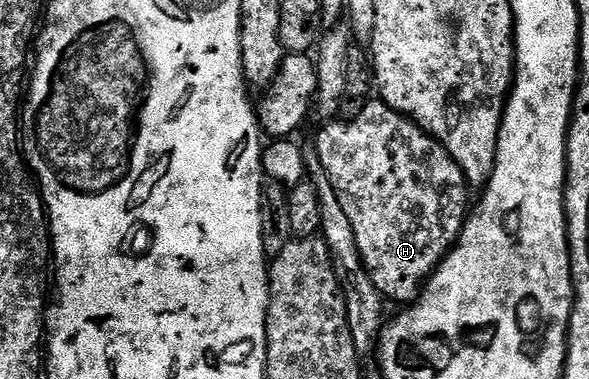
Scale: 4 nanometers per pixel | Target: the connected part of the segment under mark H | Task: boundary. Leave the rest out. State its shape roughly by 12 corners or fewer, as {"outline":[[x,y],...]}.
{"outline":[[383,101],[314,149],[370,281],[408,305],[470,214],[462,169]]}

